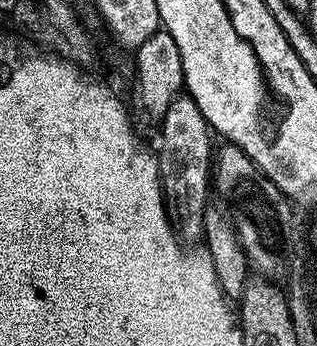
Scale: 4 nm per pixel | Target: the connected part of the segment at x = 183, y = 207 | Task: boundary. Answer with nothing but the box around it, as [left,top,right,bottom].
[157,93,215,240]

